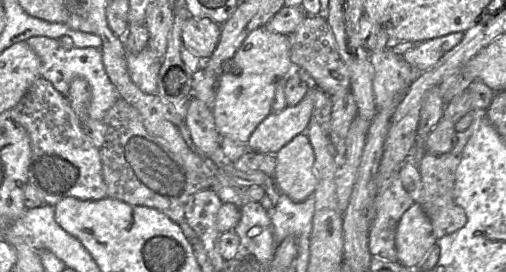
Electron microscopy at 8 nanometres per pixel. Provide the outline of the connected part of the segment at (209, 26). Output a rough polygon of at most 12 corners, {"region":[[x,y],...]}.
{"region":[[189,17],[182,42],[208,60],[217,47],[221,25]]}

